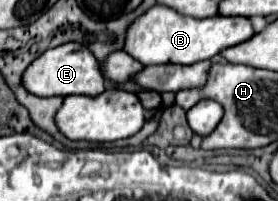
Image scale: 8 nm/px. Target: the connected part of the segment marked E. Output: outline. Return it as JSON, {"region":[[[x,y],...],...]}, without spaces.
{"region":[[[65,43],[53,49],[43,51],[23,73],[21,83],[27,91],[37,97],[65,97],[65,95],[89,95],[95,97],[105,91],[105,79],[99,71],[99,61],[91,55],[85,45],[79,43]]]}

